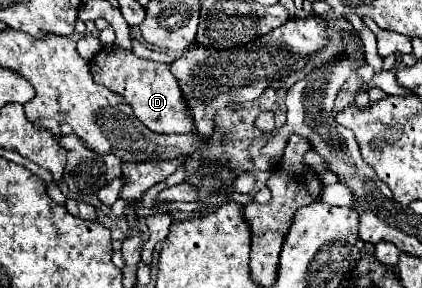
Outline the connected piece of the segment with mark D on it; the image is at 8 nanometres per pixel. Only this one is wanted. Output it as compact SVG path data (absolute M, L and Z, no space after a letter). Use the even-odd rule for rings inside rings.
M116 43L104 45L90 61L90 71L94 81L126 99L134 115L150 129L158 133L190 133L192 117L182 99L176 77L170 73L166 63L152 59L140 59L130 49L124 49Z

